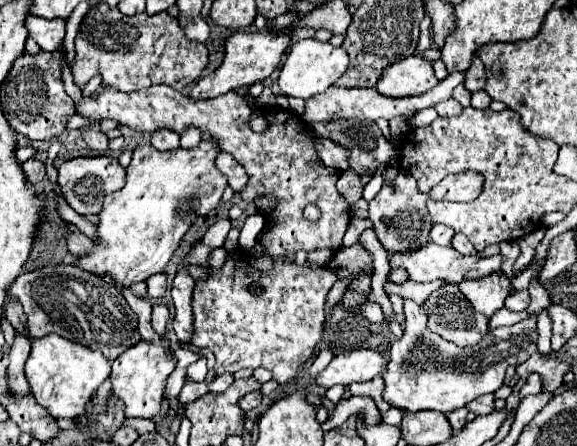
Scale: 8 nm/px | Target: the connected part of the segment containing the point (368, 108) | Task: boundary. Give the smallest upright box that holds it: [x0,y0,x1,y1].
[303,70,467,120]

